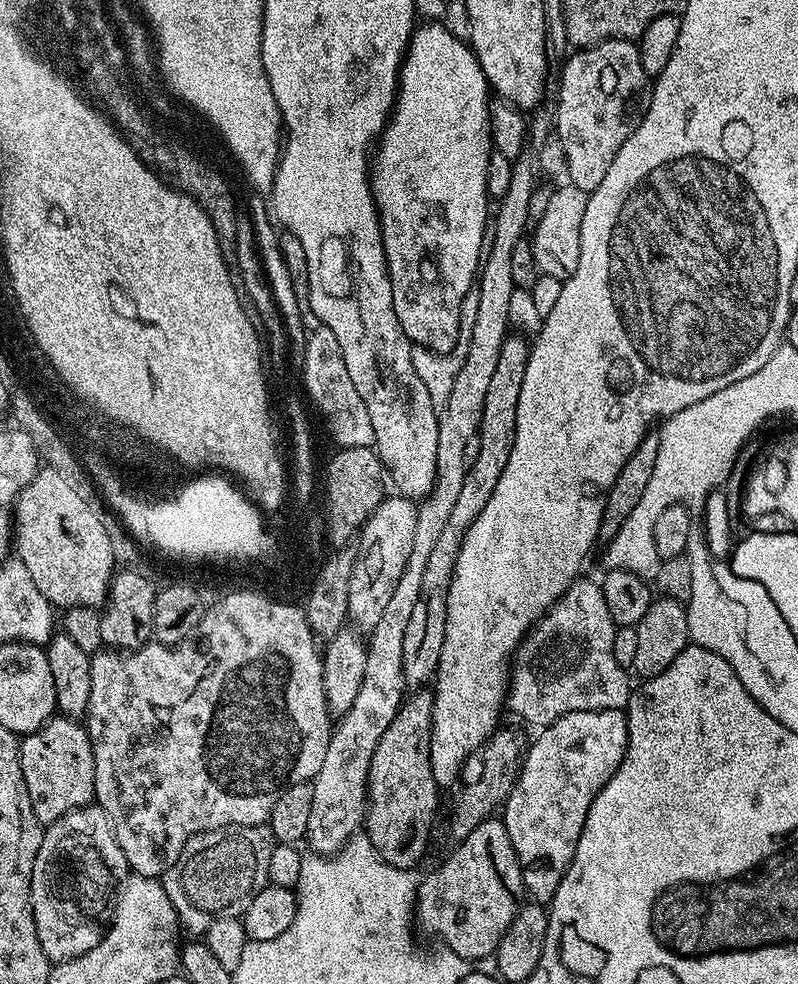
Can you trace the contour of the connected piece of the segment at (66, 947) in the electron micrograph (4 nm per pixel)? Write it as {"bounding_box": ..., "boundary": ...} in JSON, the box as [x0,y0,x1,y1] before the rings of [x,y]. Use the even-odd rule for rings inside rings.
{"bounding_box":[32,804,129,965],"boundary":[[[99,804],[76,808],[45,827],[32,871],[32,913],[49,965],[65,964],[98,946],[100,915],[129,875],[122,846],[118,846],[110,818]]]}

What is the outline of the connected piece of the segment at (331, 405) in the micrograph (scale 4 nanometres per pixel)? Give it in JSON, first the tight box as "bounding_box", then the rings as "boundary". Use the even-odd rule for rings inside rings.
{"bounding_box":[302,326,376,448],"boundary":[[[321,326],[311,329],[303,343],[302,388],[311,407],[314,406],[320,411],[333,442],[340,448],[373,447],[376,439],[374,426],[370,426],[370,413],[367,412],[366,402],[362,402],[358,390],[354,390],[354,382],[350,382],[350,373],[346,371],[338,338],[334,338],[331,330]]]}

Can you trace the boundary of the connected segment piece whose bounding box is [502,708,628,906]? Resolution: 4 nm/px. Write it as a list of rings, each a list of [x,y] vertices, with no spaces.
[[[619,708],[578,710],[559,716],[541,732],[544,733],[533,744],[531,741],[527,745],[524,762],[520,766],[520,777],[512,785],[512,793],[502,805],[502,819],[520,863],[525,893],[535,903],[548,906],[574,858],[574,850],[578,846],[578,838],[584,829],[594,798],[604,789],[606,782],[610,782],[626,754],[628,717]]]

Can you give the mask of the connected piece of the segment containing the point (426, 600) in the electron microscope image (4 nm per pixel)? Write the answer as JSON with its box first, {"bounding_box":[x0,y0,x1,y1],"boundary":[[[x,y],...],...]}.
{"bounding_box":[402,334,530,690],"boundary":[[[508,334],[502,342],[498,367],[494,369],[490,387],[486,390],[486,402],[482,406],[478,458],[466,470],[466,478],[462,478],[462,490],[458,493],[458,502],[454,502],[450,522],[446,522],[442,534],[438,534],[438,542],[434,542],[434,550],[430,550],[430,558],[422,577],[422,590],[418,593],[418,602],[406,625],[406,635],[402,642],[402,670],[404,683],[412,690],[435,677],[436,667],[442,658],[442,642],[446,642],[448,587],[452,581],[452,571],[458,562],[458,550],[462,550],[462,538],[466,538],[466,530],[474,518],[478,518],[486,502],[490,502],[490,494],[494,494],[494,486],[498,486],[498,478],[502,478],[502,470],[506,470],[506,462],[510,462],[510,450],[514,450],[516,445],[518,402],[526,378],[530,351],[529,341],[527,344],[523,335],[516,335],[518,336]]]}

